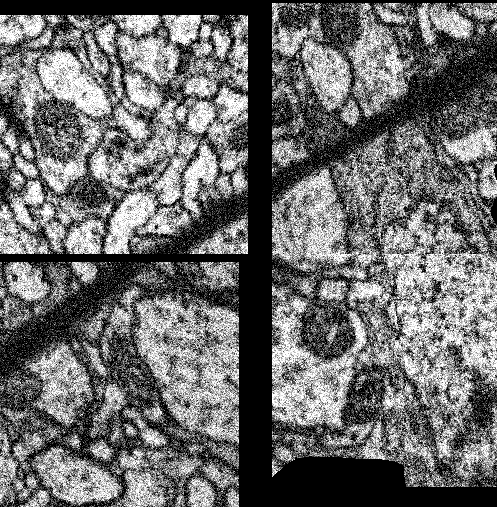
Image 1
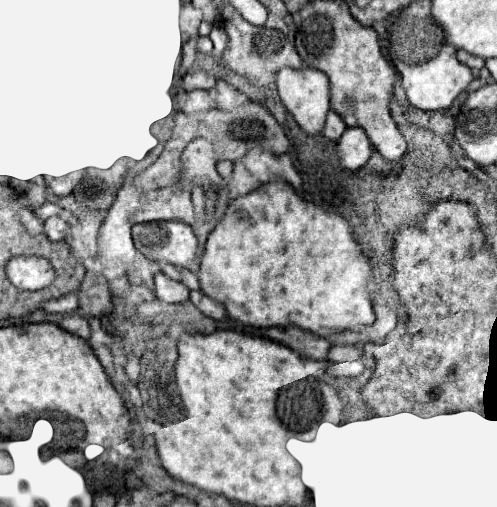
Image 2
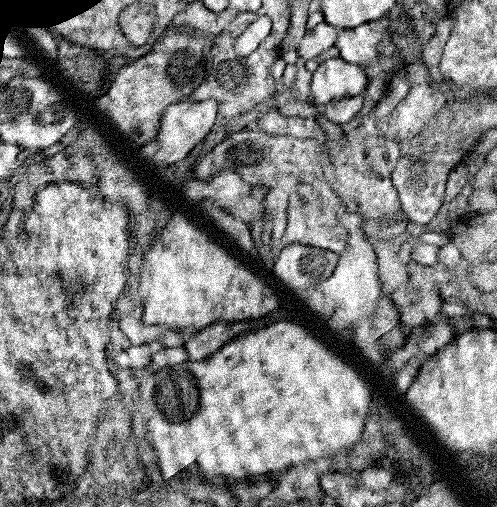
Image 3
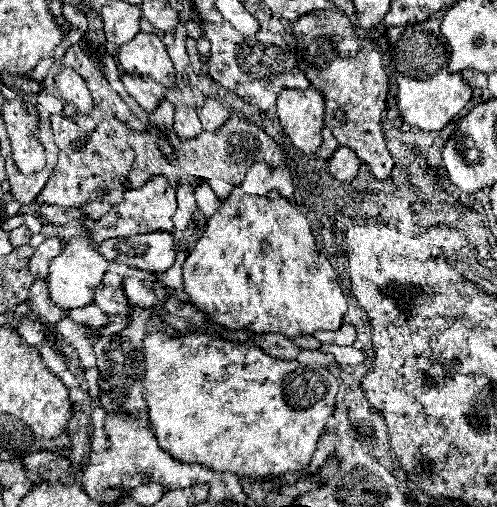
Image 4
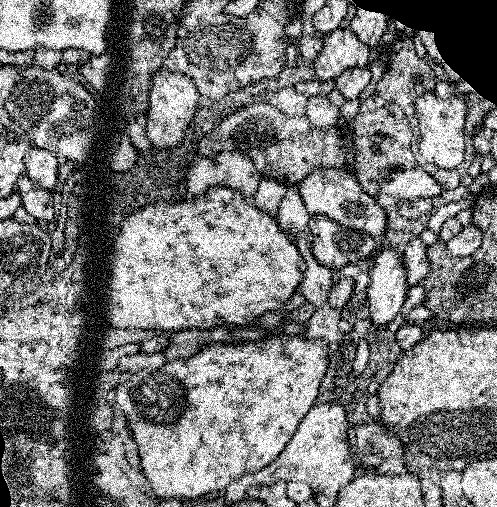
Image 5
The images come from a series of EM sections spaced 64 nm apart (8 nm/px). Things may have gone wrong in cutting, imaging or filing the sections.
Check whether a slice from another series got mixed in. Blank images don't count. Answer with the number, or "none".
none

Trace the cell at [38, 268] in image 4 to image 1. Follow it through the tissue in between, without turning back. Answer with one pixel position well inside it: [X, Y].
[86, 242]

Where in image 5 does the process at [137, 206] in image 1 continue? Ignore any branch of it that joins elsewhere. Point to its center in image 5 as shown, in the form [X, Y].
[387, 279]

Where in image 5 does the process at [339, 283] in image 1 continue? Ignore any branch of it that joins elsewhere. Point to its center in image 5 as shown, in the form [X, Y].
[142, 361]

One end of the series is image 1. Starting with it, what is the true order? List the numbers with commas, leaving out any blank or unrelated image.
1, 2, 3, 4, 5

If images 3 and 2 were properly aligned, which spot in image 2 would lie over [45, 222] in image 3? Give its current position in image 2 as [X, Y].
[466, 235]

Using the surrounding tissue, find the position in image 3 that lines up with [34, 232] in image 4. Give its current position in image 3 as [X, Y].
[408, 249]

